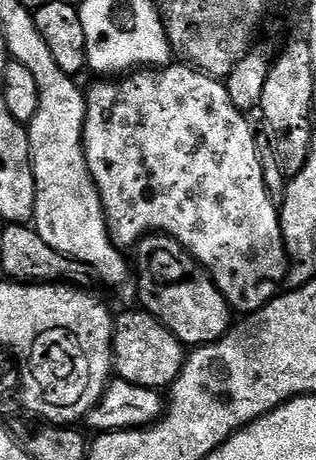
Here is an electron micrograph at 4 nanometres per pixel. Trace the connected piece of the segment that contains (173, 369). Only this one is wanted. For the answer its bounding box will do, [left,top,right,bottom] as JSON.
[113,311,188,389]

